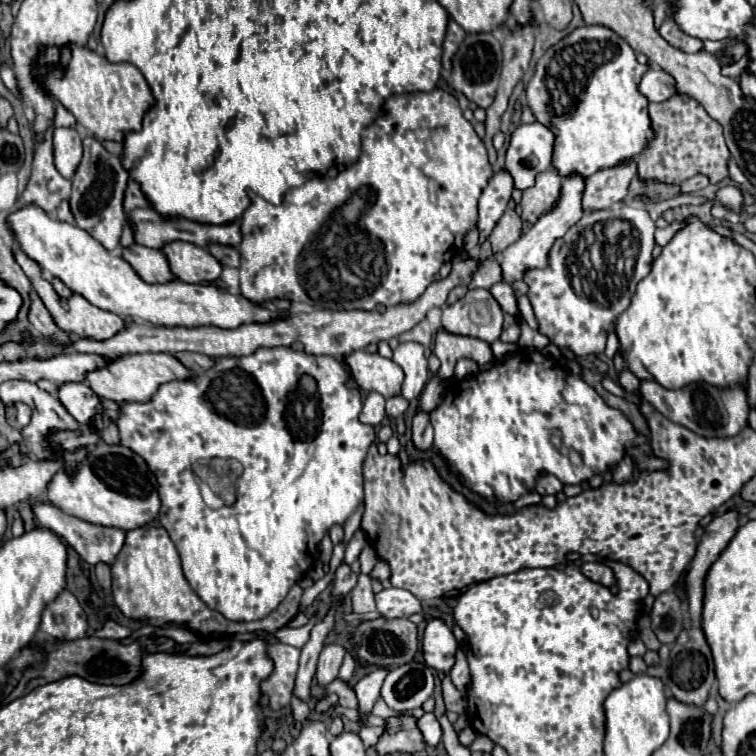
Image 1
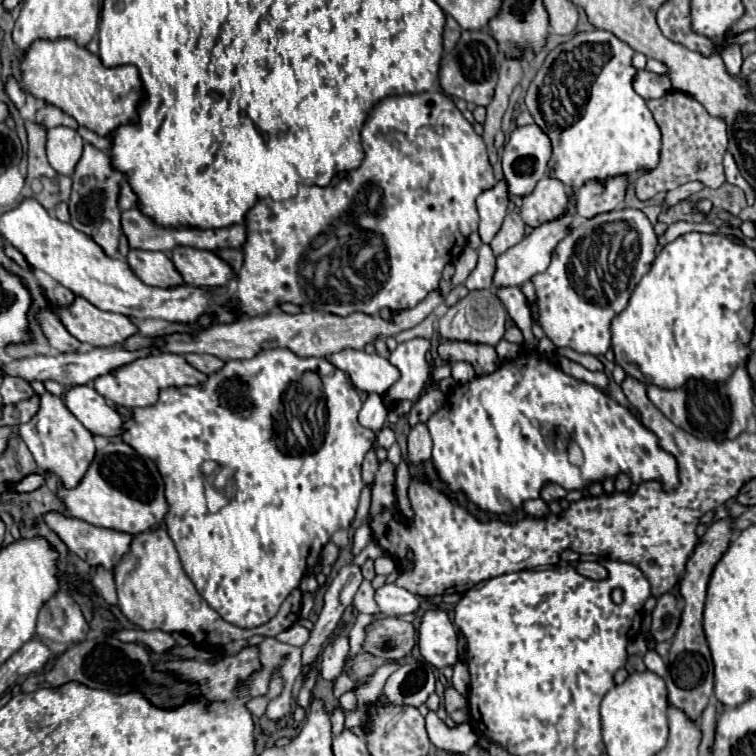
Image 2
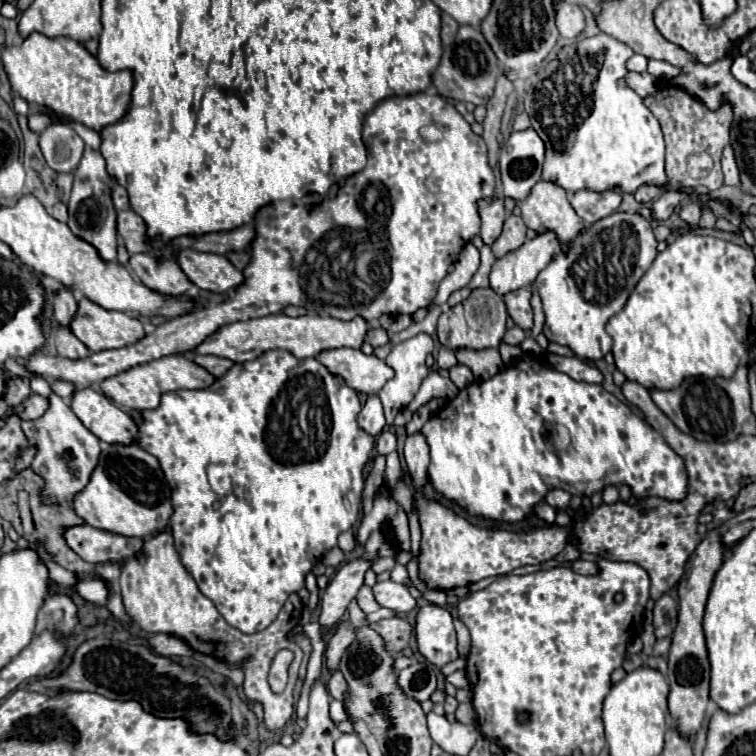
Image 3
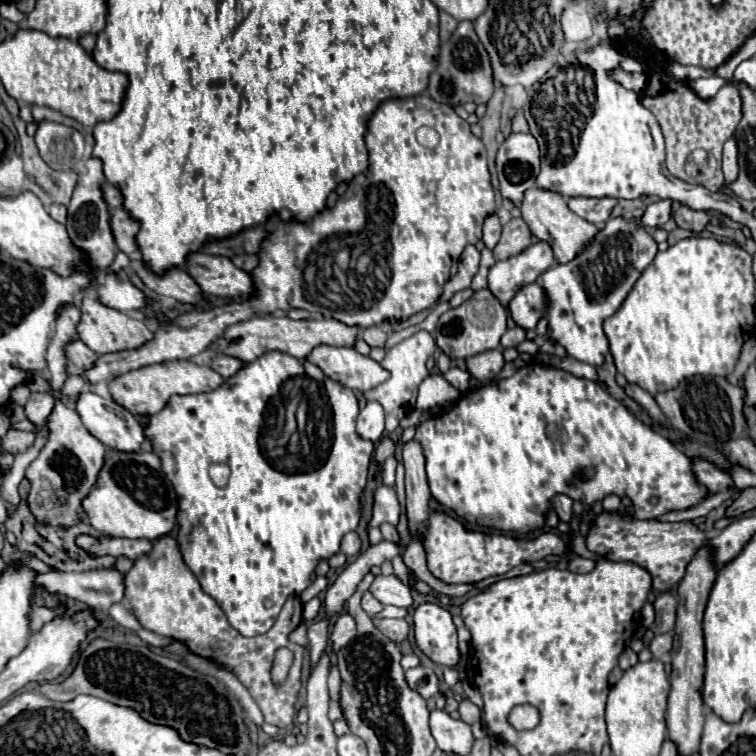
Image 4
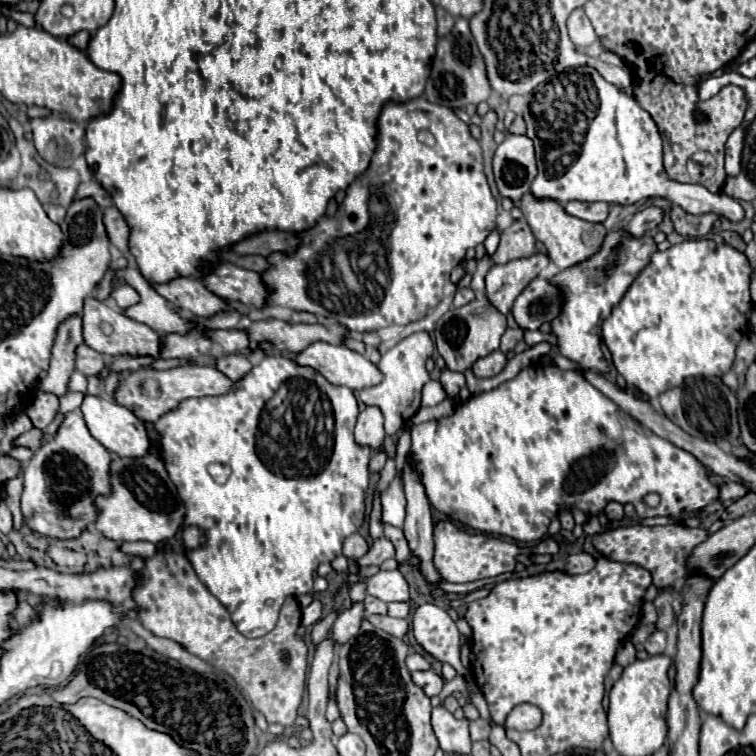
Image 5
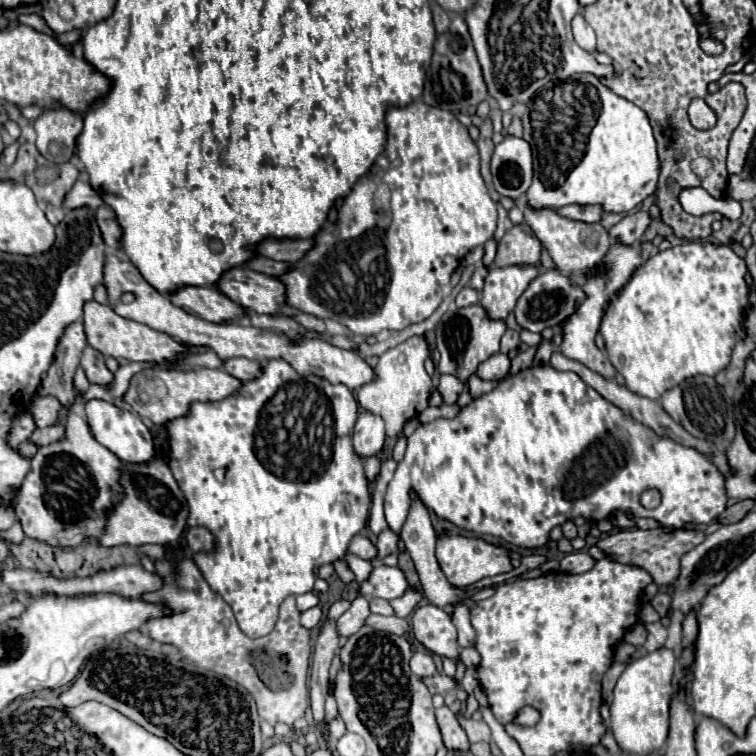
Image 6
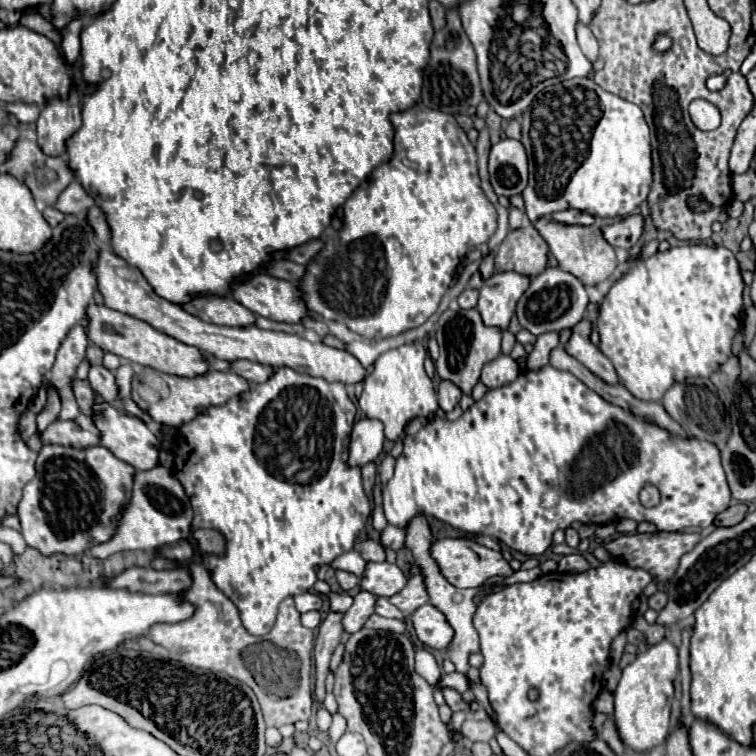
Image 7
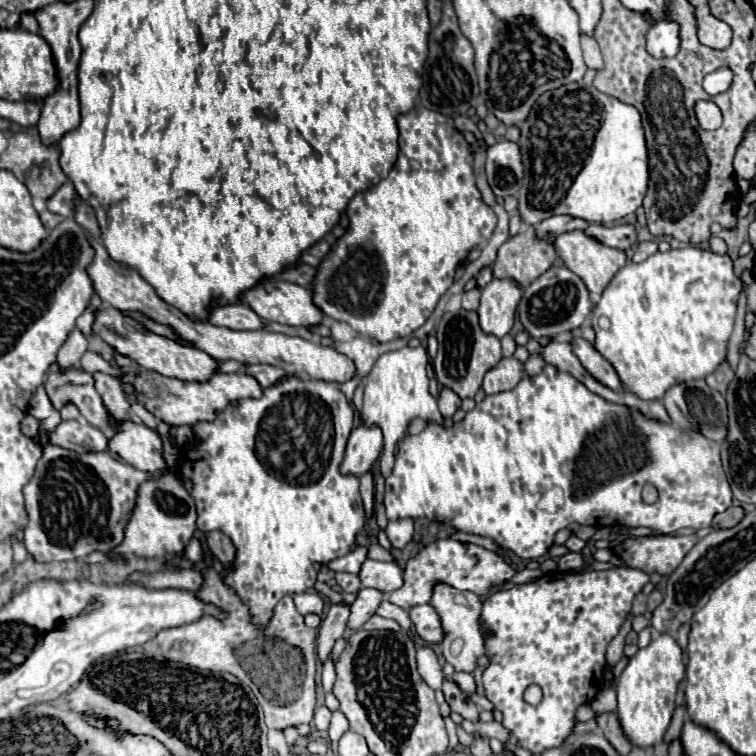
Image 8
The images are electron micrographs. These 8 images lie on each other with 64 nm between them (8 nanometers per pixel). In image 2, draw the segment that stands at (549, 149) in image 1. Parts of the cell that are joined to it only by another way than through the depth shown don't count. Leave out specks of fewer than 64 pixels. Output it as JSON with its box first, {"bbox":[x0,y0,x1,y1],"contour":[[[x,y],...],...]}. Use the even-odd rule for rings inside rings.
{"bbox":[502,124,552,196],"contour":[[[528,124],[520,126],[510,134],[510,140],[504,146],[502,154],[502,168],[504,168],[504,178],[508,182],[510,194],[512,196],[526,196],[534,190],[536,182],[546,176],[548,172],[548,160],[552,156],[552,144],[548,140],[548,134],[538,126],[538,124]]]}

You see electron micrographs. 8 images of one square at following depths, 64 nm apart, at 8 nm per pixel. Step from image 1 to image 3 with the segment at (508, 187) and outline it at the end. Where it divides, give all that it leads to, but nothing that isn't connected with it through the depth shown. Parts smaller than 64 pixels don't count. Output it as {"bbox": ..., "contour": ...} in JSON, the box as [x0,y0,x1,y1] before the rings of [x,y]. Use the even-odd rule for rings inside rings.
{"bbox":[478,194,506,246],"contour":[[[494,194],[492,200],[480,200],[478,212],[480,218],[482,218],[480,236],[482,236],[484,244],[490,246],[500,236],[502,226],[504,226],[504,220],[506,220],[504,200],[498,194]]]}

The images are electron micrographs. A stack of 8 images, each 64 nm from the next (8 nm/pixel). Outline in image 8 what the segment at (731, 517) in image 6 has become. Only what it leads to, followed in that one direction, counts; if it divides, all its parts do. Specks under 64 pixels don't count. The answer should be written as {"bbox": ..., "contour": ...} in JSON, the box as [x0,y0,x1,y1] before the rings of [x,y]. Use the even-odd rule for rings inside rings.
{"bbox":[712,506,744,528],"contour":[[[730,506],[726,512],[716,514],[712,520],[712,528],[734,528],[744,518],[742,506]]]}

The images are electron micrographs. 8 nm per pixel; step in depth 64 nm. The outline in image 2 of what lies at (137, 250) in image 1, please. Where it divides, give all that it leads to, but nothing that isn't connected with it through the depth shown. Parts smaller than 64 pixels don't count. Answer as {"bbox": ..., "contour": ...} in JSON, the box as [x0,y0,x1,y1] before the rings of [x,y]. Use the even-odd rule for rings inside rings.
{"bbox":[126,250,184,288],"contour":[[[130,250],[126,256],[132,272],[148,286],[172,288],[184,284],[182,276],[176,272],[172,260],[164,252],[144,252],[144,250]]]}

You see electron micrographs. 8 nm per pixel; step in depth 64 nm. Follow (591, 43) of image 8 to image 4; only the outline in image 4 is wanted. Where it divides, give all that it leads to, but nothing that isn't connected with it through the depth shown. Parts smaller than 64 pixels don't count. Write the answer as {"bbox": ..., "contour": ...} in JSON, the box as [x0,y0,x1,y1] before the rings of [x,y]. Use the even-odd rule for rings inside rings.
{"bbox":[560,4,592,42],"contour":[[[570,4],[562,12],[560,24],[562,24],[562,32],[564,32],[566,40],[582,42],[582,40],[592,36],[592,22],[590,22],[590,18],[586,14],[584,4]]]}

